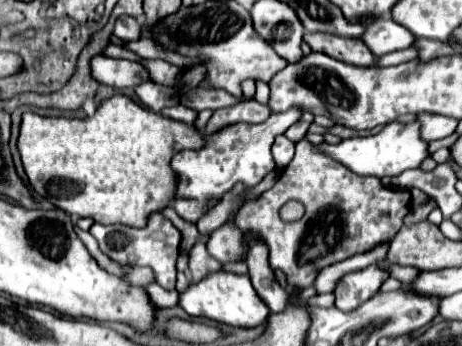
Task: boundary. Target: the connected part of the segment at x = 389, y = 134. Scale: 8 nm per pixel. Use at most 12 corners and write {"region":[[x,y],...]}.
{"region":[[421,125],[313,145],[357,175],[401,175],[429,157]]}

